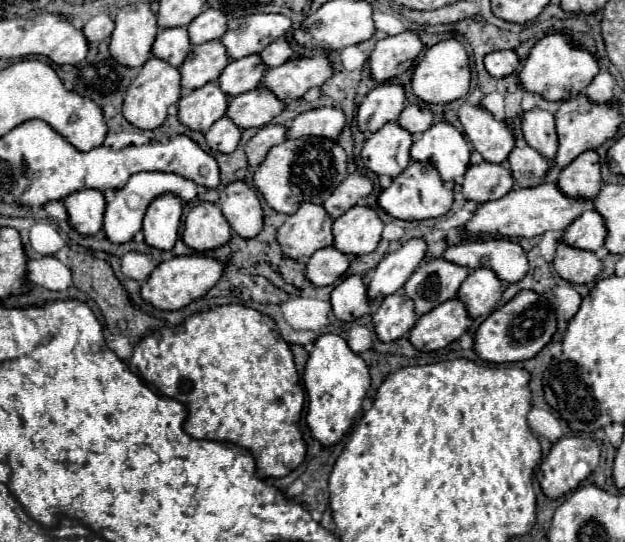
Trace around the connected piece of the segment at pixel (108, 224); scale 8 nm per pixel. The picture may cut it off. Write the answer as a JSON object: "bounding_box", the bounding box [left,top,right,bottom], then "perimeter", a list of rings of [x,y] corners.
{"bounding_box":[105,171,197,243],"perimeter":[[[149,171],[149,173],[135,173],[121,189],[115,191],[115,197],[111,203],[107,203],[105,209],[105,235],[111,243],[127,243],[135,237],[137,231],[141,231],[141,223],[143,223],[143,215],[145,209],[149,207],[149,203],[159,197],[161,193],[177,193],[183,201],[193,201],[197,199],[197,185],[177,173],[163,173],[163,171]]]}

